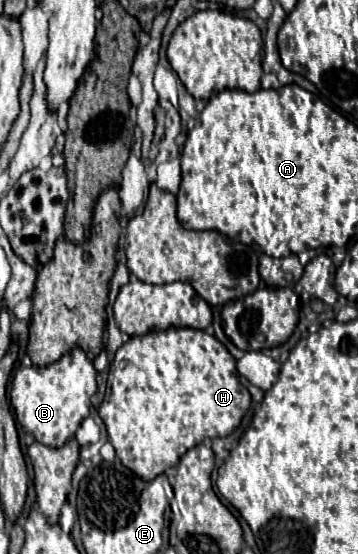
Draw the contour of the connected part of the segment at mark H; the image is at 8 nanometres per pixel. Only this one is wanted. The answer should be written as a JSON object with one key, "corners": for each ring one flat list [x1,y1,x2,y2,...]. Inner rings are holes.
{"corners":[[186,327,158,333,152,331,131,337,124,343,116,351,110,365,108,393,98,413,108,429,108,439,124,467,140,475,144,481,152,481,168,467,176,467,180,457,194,445,202,443,204,437,228,437,240,425,249,407,250,393,238,381,236,359,214,335]]}

